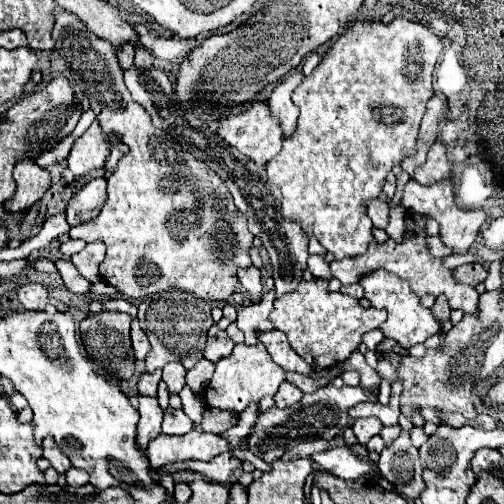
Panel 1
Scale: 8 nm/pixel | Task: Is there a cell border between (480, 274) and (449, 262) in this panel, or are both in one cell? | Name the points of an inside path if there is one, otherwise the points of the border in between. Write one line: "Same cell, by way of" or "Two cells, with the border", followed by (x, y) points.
Two cells, with the border (452, 271), (455, 268), (462, 266), (463, 264), (476, 263), (476, 261), (479, 260)

